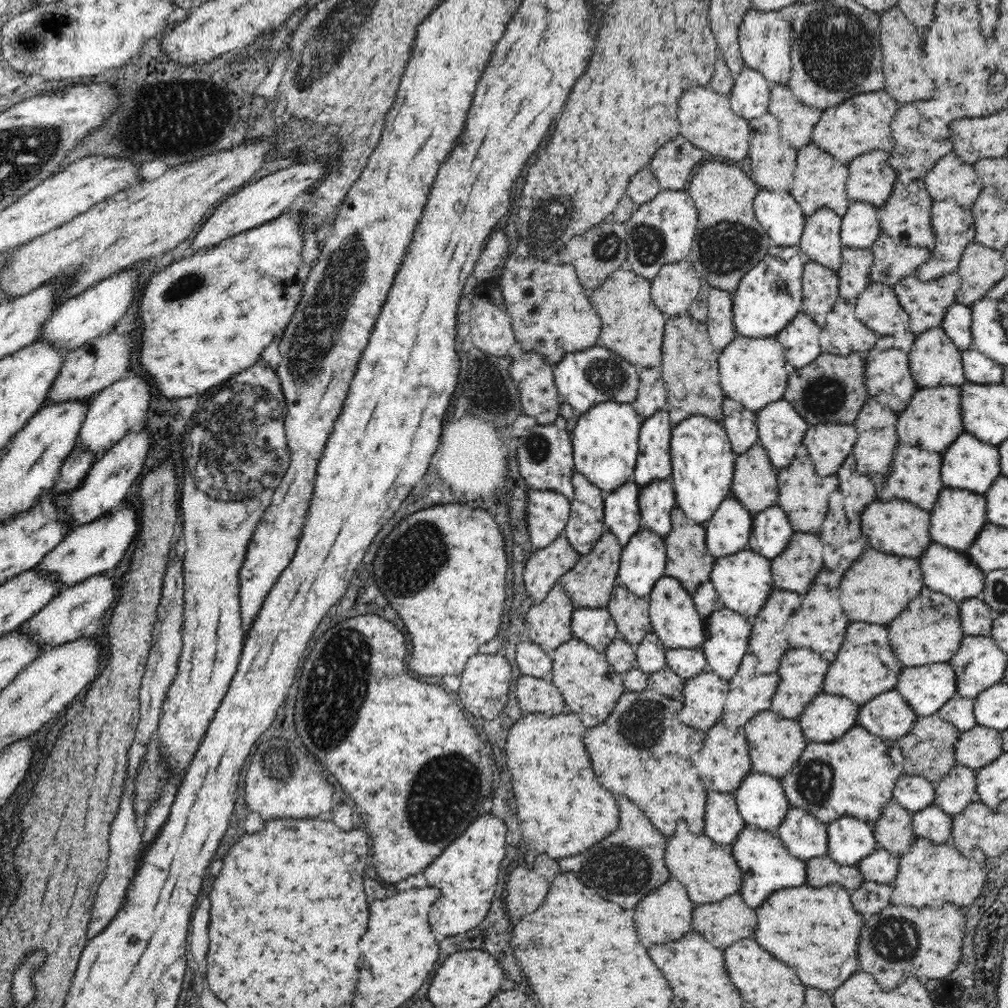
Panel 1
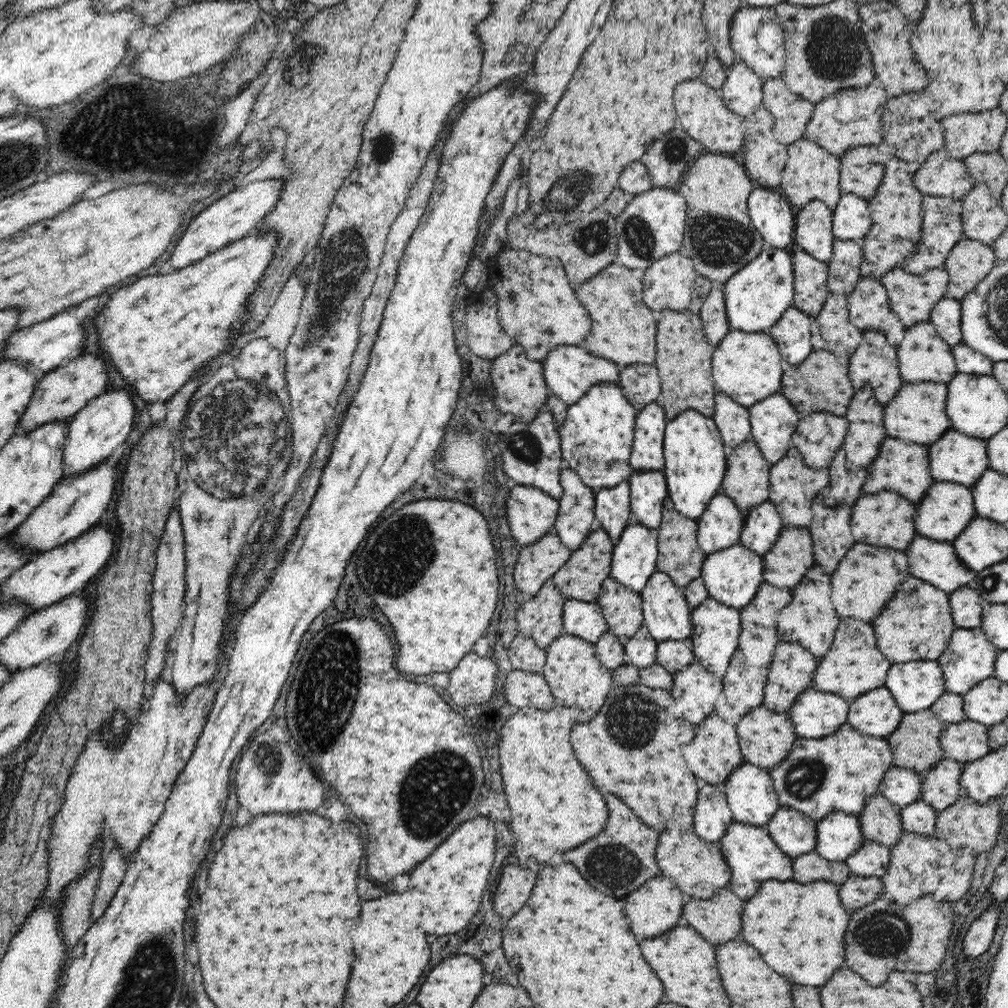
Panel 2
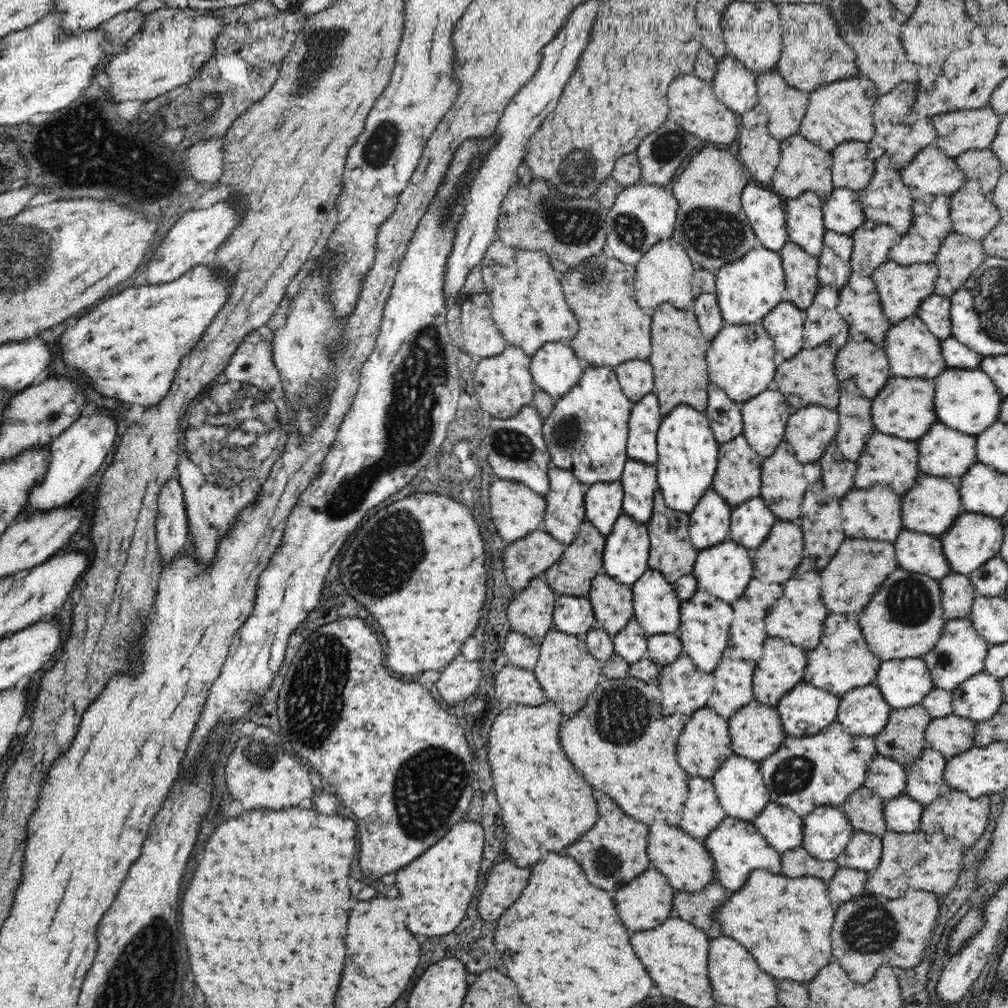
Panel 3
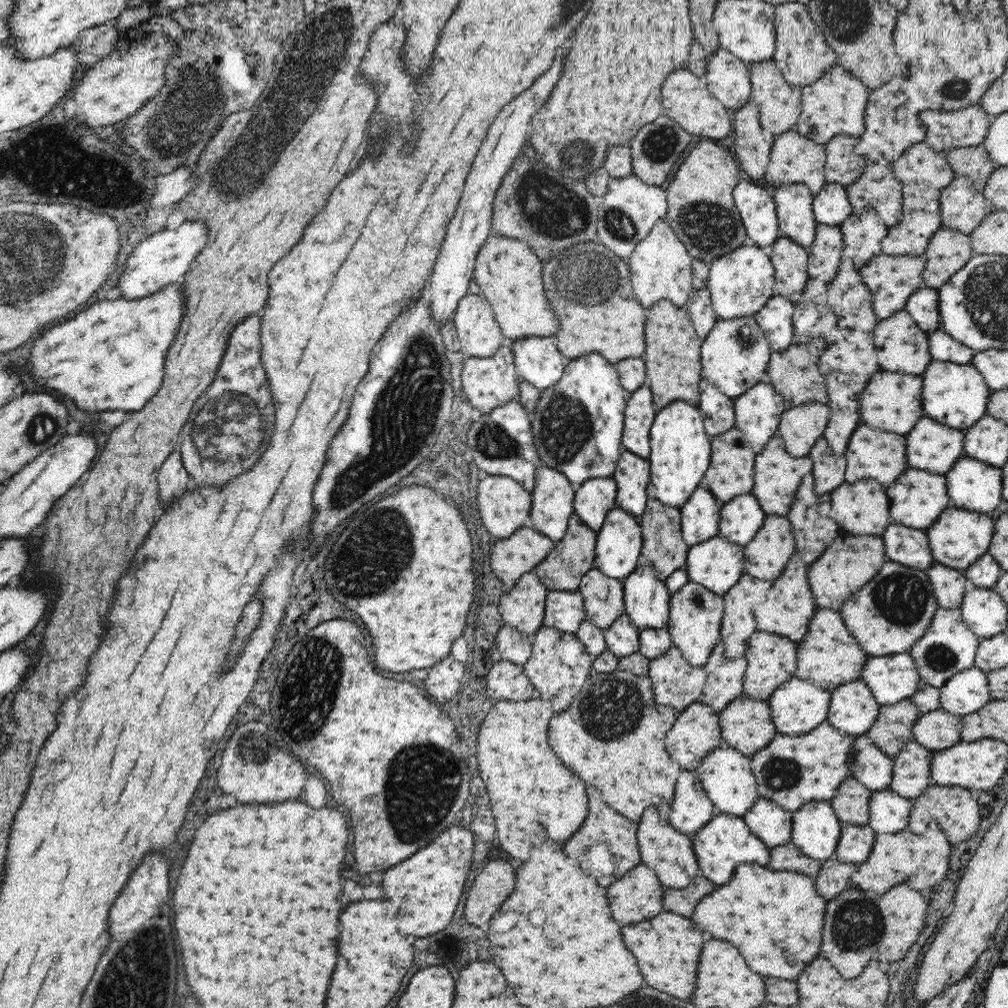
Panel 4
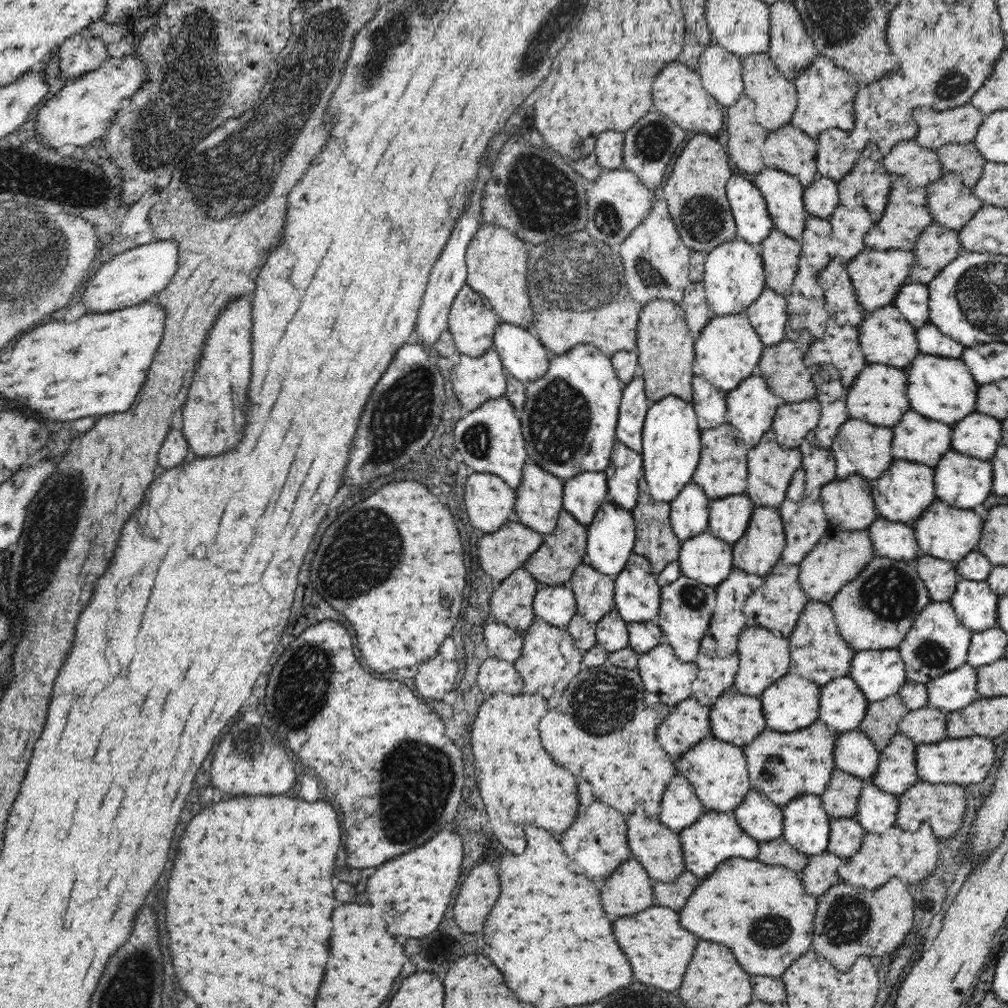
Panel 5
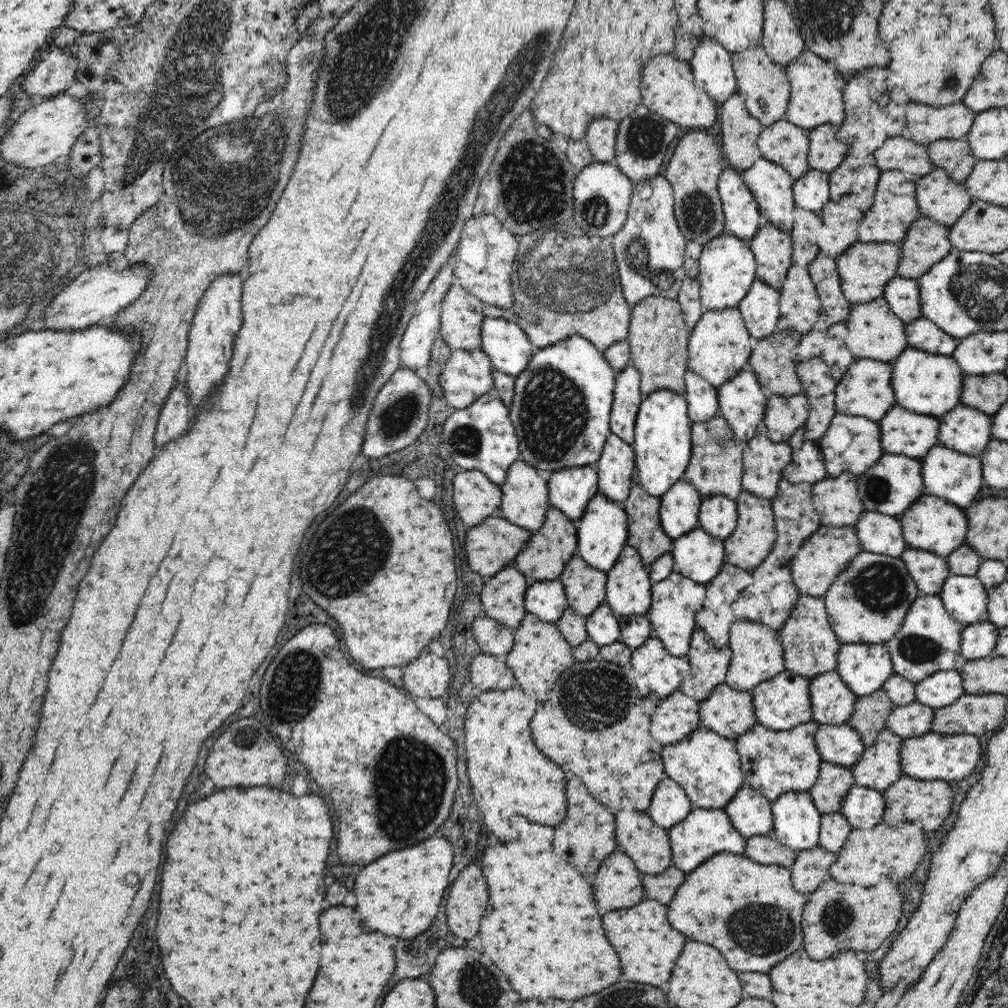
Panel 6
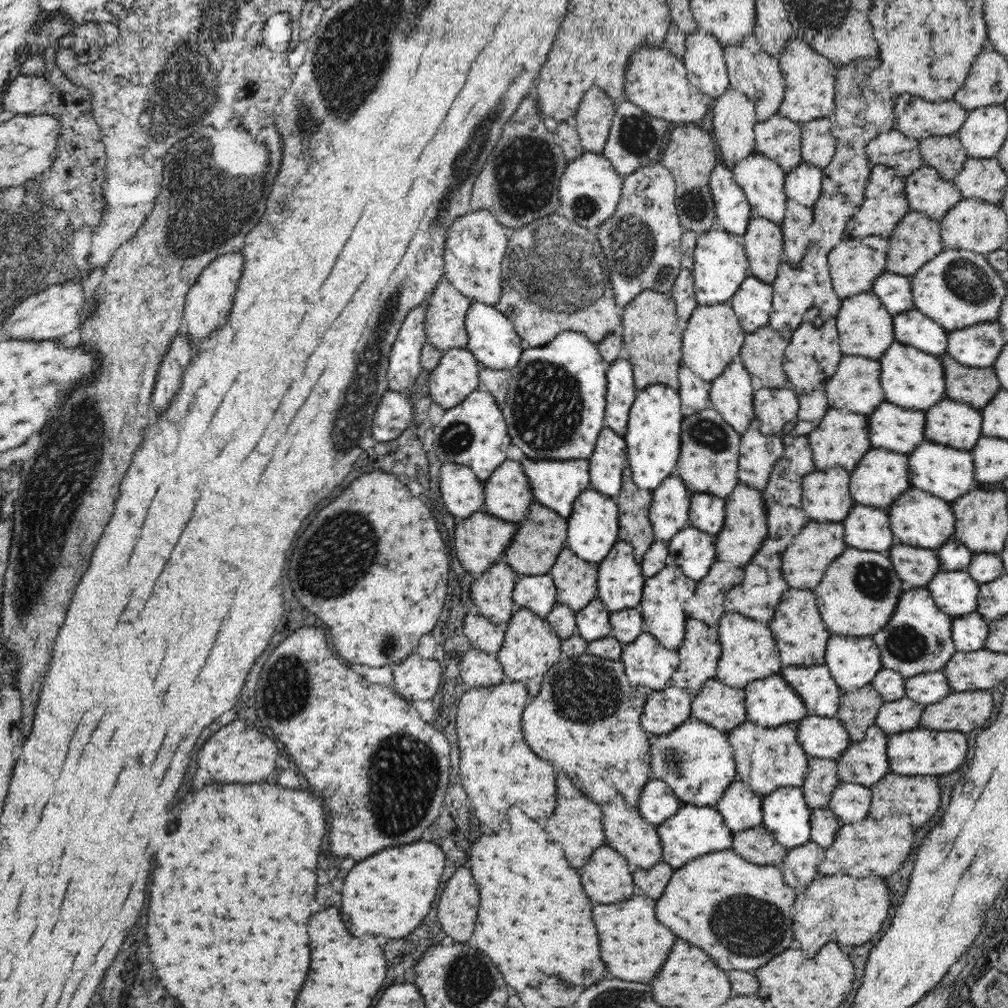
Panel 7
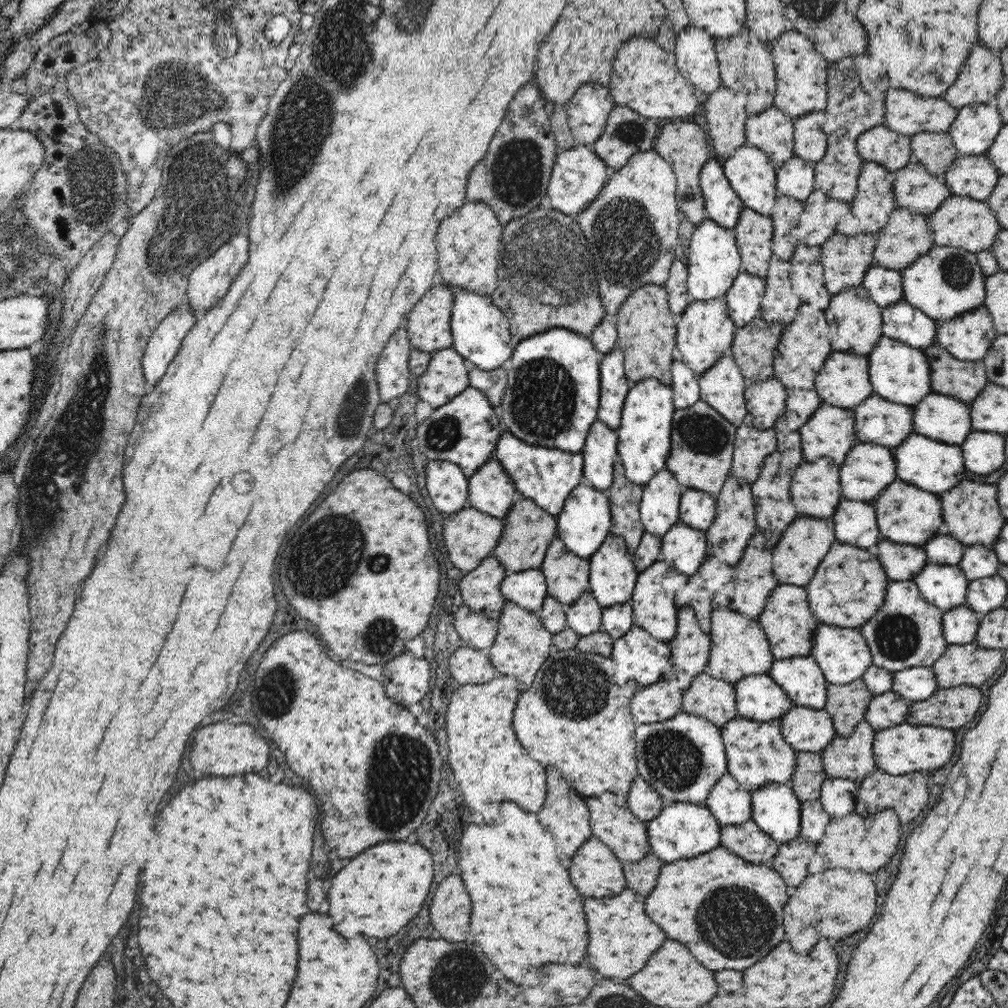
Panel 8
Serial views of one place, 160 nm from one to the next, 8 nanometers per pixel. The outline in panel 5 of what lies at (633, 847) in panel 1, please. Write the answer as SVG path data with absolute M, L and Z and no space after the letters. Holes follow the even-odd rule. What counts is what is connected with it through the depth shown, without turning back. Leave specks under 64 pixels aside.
M582 780L578 786L580 786L578 788L580 808L577 810L572 826L564 834L560 834L560 844L566 852L566 856L584 868L586 876L606 880L622 863L633 858L627 837L628 816L608 806L605 802L600 802L594 796L592 786L586 780Z

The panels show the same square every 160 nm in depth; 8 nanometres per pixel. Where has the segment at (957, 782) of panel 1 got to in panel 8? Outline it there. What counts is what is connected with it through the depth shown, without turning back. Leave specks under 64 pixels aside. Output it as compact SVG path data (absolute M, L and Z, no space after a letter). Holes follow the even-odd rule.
M866 720L859 722L849 737L837 736L821 752L827 776L858 783L877 770L873 742L877 730Z

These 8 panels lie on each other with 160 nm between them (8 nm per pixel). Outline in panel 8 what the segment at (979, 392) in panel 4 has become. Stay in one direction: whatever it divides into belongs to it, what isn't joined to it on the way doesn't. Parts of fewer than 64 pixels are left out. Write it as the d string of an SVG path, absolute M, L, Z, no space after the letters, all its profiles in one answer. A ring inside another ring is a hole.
M882 335L875 349L866 356L870 362L870 378L874 392L886 400L904 406L916 406L924 396L932 392L931 364L924 350L912 348L900 341Z

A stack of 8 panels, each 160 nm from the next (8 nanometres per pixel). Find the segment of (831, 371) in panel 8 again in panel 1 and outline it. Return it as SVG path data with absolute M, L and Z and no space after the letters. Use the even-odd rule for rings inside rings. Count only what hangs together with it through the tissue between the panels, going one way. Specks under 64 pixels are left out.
M958 386L918 388L897 420L897 435L900 442L933 453L946 452L960 434L966 433L963 423L962 393L961 387Z

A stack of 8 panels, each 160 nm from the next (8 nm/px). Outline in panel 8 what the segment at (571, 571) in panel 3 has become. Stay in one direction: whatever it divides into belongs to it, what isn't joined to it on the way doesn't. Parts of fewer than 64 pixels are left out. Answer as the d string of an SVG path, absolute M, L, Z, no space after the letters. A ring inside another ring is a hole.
M519 497L504 518L503 535L492 556L504 565L508 573L540 569L550 543L558 536L557 517L540 508L532 499Z

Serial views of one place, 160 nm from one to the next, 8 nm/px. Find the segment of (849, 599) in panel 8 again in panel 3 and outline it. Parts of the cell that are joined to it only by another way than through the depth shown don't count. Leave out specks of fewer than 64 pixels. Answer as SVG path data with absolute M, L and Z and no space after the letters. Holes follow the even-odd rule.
M896 569L880 585L866 608L858 616L858 625L870 651L881 662L923 658L938 644L947 618L941 605L941 588L931 576Z

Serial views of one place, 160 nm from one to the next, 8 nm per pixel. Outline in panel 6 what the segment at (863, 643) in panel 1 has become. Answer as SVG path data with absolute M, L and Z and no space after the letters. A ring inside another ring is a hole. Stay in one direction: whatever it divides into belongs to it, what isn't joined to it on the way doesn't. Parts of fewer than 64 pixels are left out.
M801 595L779 634L784 648L784 661L787 670L808 679L822 673L837 671L842 644L830 627L823 598Z

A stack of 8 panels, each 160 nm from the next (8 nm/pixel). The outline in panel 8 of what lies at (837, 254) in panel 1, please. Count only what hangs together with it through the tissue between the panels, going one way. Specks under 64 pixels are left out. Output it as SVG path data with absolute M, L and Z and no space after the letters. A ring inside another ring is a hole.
M748 144L738 148L732 158L722 159L721 162L732 189L741 198L744 207L763 216L771 217L779 195L776 187L778 165L770 160L762 150Z

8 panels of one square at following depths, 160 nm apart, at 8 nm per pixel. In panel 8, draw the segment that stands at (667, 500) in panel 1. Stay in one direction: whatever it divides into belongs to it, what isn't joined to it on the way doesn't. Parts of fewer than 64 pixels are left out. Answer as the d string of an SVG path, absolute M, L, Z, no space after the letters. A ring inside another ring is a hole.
M601 421L592 424L584 450L584 481L599 491L608 492L613 483L615 458L618 456L618 435Z

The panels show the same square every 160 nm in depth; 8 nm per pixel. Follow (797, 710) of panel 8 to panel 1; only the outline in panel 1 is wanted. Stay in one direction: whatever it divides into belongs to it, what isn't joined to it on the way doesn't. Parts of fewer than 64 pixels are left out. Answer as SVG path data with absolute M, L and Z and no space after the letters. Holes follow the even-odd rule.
M905 774L896 781L893 801L912 814L934 805L934 799L935 788L927 778Z

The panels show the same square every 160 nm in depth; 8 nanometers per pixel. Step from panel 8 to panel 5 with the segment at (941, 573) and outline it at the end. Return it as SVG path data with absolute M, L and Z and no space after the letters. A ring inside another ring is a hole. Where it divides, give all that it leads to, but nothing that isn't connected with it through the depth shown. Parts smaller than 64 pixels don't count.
M960 578L950 603L955 608L960 623L974 634L998 628L999 597L986 581Z

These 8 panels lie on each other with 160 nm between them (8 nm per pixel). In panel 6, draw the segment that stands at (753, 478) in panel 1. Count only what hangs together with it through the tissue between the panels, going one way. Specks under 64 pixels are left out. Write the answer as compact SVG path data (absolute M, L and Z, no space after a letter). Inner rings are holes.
M720 416L702 424L693 424L691 428L692 456L688 463L684 479L696 487L698 492L706 497L709 495L724 495L735 499L742 491L743 454L746 442L740 440L736 433Z

